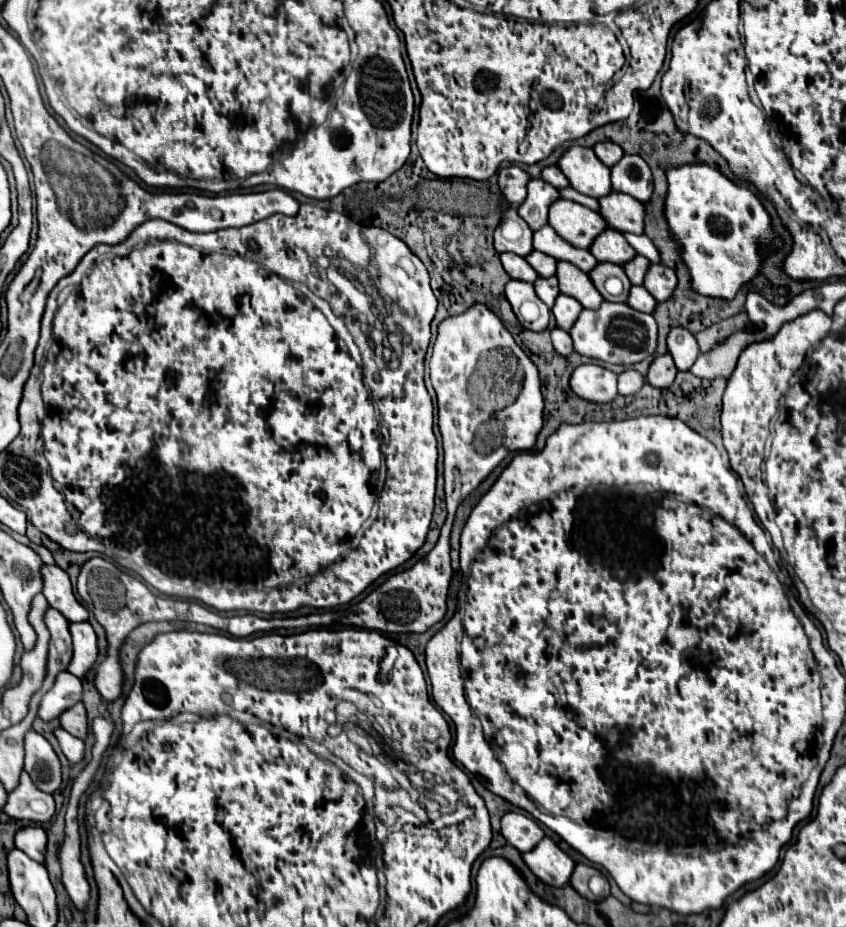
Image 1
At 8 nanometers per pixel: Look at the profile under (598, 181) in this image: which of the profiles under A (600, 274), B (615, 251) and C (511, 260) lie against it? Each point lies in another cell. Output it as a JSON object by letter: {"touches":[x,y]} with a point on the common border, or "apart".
{"A":"apart","B":"apart","C":"apart"}

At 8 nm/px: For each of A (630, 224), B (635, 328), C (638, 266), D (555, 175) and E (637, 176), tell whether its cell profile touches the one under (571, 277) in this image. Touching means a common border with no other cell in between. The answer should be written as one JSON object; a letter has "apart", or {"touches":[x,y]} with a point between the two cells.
{"A":"apart","B":{"touches":[592,308]},"C":"apart","D":"apart","E":"apart"}

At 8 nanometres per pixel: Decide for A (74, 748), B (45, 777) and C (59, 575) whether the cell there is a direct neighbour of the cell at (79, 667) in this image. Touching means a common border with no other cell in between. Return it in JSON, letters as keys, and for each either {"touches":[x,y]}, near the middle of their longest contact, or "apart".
{"A":"apart","B":"apart","C":{"touches":[79,621]}}

